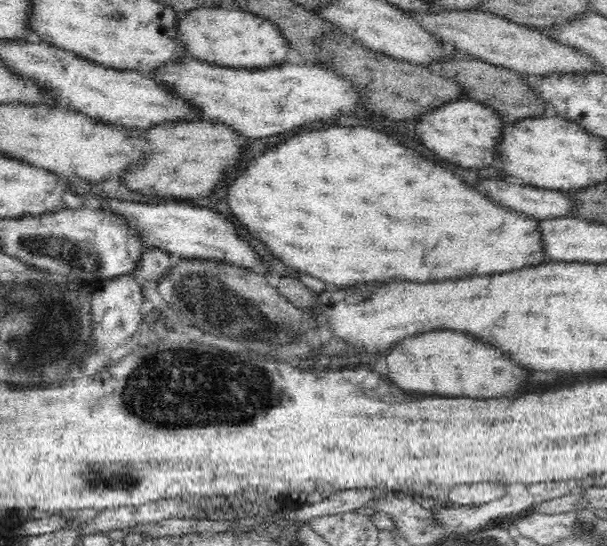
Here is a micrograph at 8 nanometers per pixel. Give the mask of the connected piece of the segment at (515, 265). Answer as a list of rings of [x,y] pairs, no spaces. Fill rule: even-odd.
[[[329,128],[329,130],[313,130],[313,132],[301,132],[295,138],[283,142],[281,146],[273,148],[271,152],[267,152],[265,156],[253,160],[253,164],[249,164],[249,168],[245,168],[245,172],[241,172],[241,176],[237,176],[237,180],[229,186],[229,202],[231,202],[231,210],[237,216],[237,220],[241,220],[241,226],[245,226],[253,238],[269,244],[271,252],[281,258],[287,266],[293,266],[305,274],[311,274],[315,278],[325,280],[327,284],[335,284],[337,286],[357,286],[357,284],[387,284],[387,282],[395,282],[395,280],[413,280],[413,282],[431,282],[431,280],[459,280],[459,278],[469,278],[469,274],[481,274],[481,276],[489,276],[489,274],[503,274],[503,272],[511,272],[511,270],[521,270],[525,266],[537,266],[547,262],[549,258],[546,244],[544,244],[544,232],[539,230],[540,221],[535,220],[529,215],[523,216],[517,210],[511,208],[503,208],[501,204],[497,204],[493,198],[485,196],[483,192],[475,190],[469,182],[465,182],[461,176],[457,176],[453,170],[429,160],[427,156],[419,154],[415,148],[405,146],[395,140],[391,142],[391,138],[383,132],[371,130],[371,128]]]

